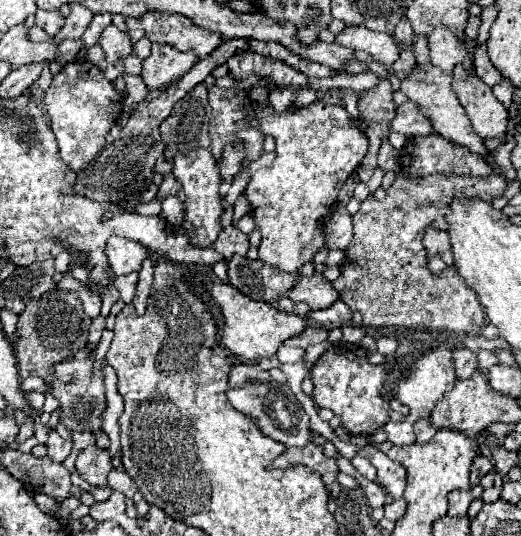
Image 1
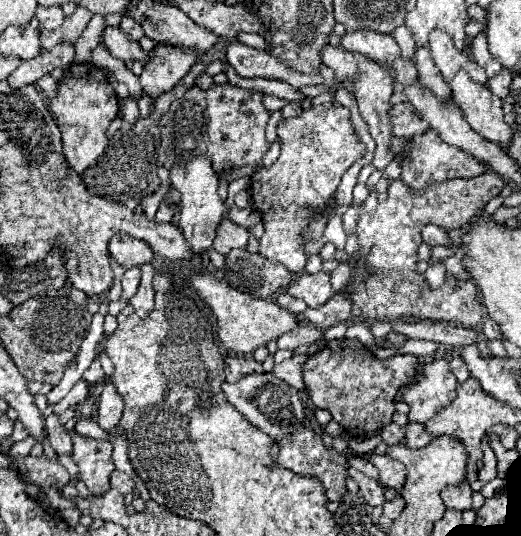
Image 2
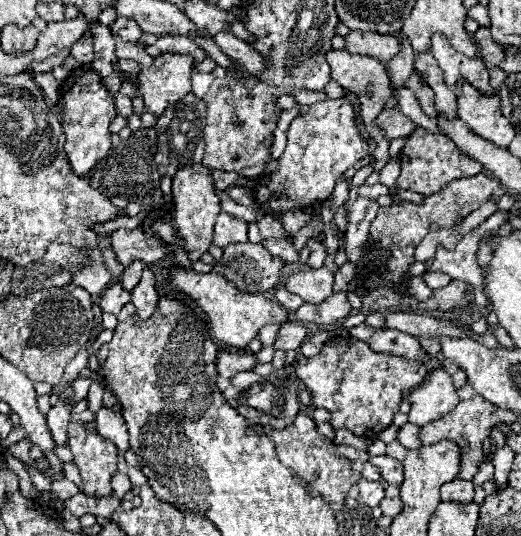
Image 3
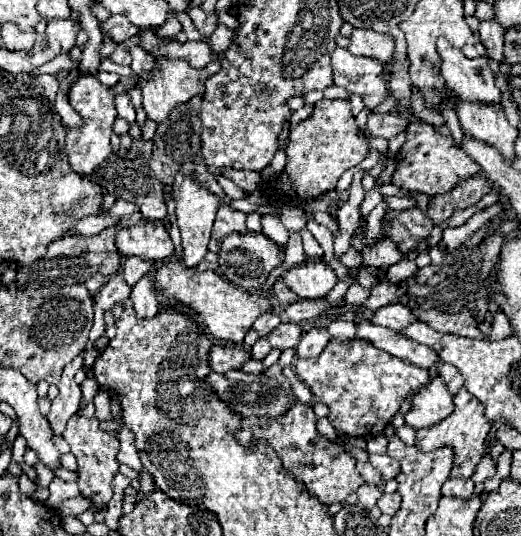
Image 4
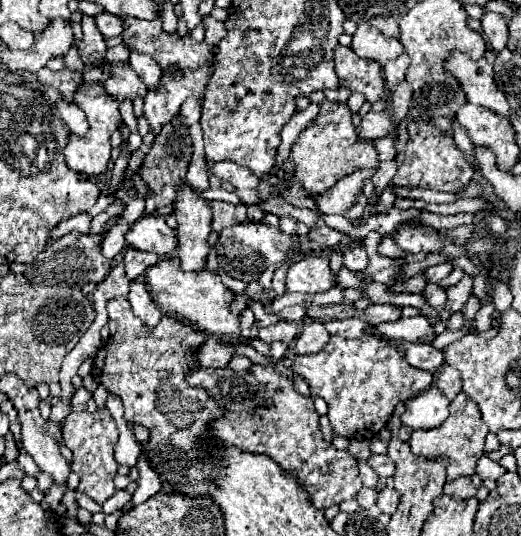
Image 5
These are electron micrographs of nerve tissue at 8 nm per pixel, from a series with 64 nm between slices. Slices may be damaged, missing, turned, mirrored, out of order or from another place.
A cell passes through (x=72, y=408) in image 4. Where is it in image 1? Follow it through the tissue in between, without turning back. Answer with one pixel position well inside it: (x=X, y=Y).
(x=59, y=449)

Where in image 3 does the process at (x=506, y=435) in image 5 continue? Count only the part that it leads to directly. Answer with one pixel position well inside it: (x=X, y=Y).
(x=518, y=444)

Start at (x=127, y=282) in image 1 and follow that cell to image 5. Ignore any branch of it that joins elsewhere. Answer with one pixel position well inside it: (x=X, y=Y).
(x=136, y=262)

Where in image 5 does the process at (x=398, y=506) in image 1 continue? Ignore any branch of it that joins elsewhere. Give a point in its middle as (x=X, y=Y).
(x=389, y=499)

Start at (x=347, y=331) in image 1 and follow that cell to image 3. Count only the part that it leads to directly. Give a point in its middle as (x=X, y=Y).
(x=387, y=341)

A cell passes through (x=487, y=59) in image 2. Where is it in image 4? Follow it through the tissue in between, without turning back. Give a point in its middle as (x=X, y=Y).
(x=492, y=35)

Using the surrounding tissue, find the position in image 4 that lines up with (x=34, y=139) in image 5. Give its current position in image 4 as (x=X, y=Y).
(x=34, y=139)

